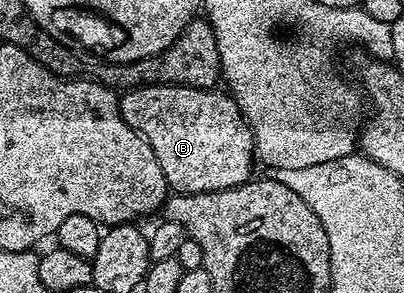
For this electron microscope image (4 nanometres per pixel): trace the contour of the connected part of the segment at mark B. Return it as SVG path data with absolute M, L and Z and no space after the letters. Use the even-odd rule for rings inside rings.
M146 83L136 86L128 91L120 94L119 100L121 103L121 118L137 132L142 139L145 140L151 147L151 151L155 151L155 159L159 159L159 167L163 167L163 175L168 183L170 190L174 194L179 193L214 193L220 189L230 189L236 185L243 185L250 180L249 173L255 166L255 148L253 144L253 129L246 121L245 116L241 114L241 109L238 107L236 100L228 92L222 91L217 93L216 88L211 89L196 89L190 85L158 85L156 83Z

